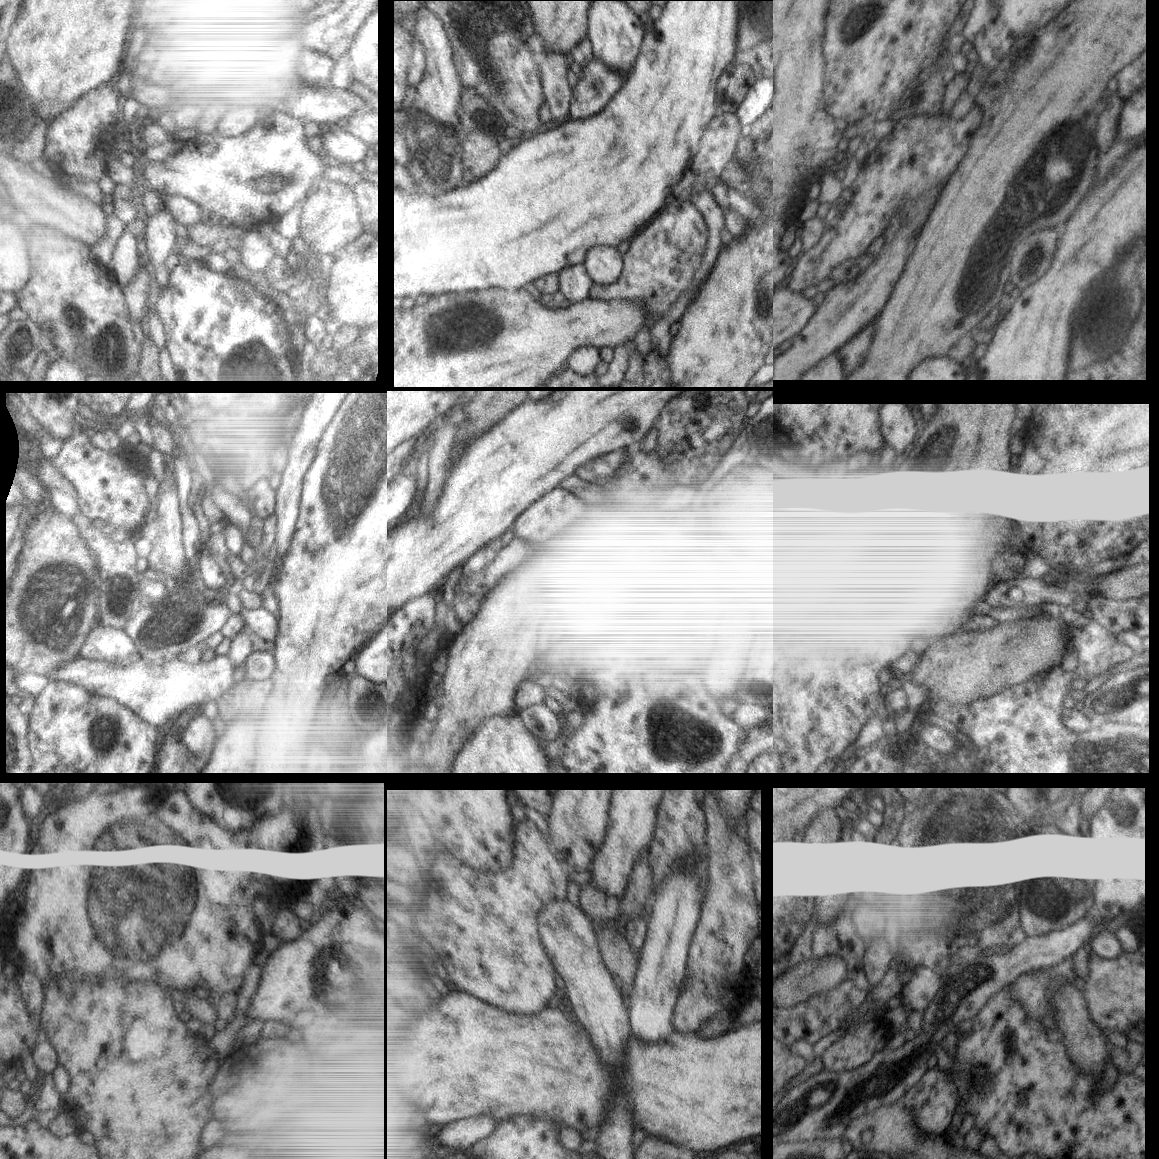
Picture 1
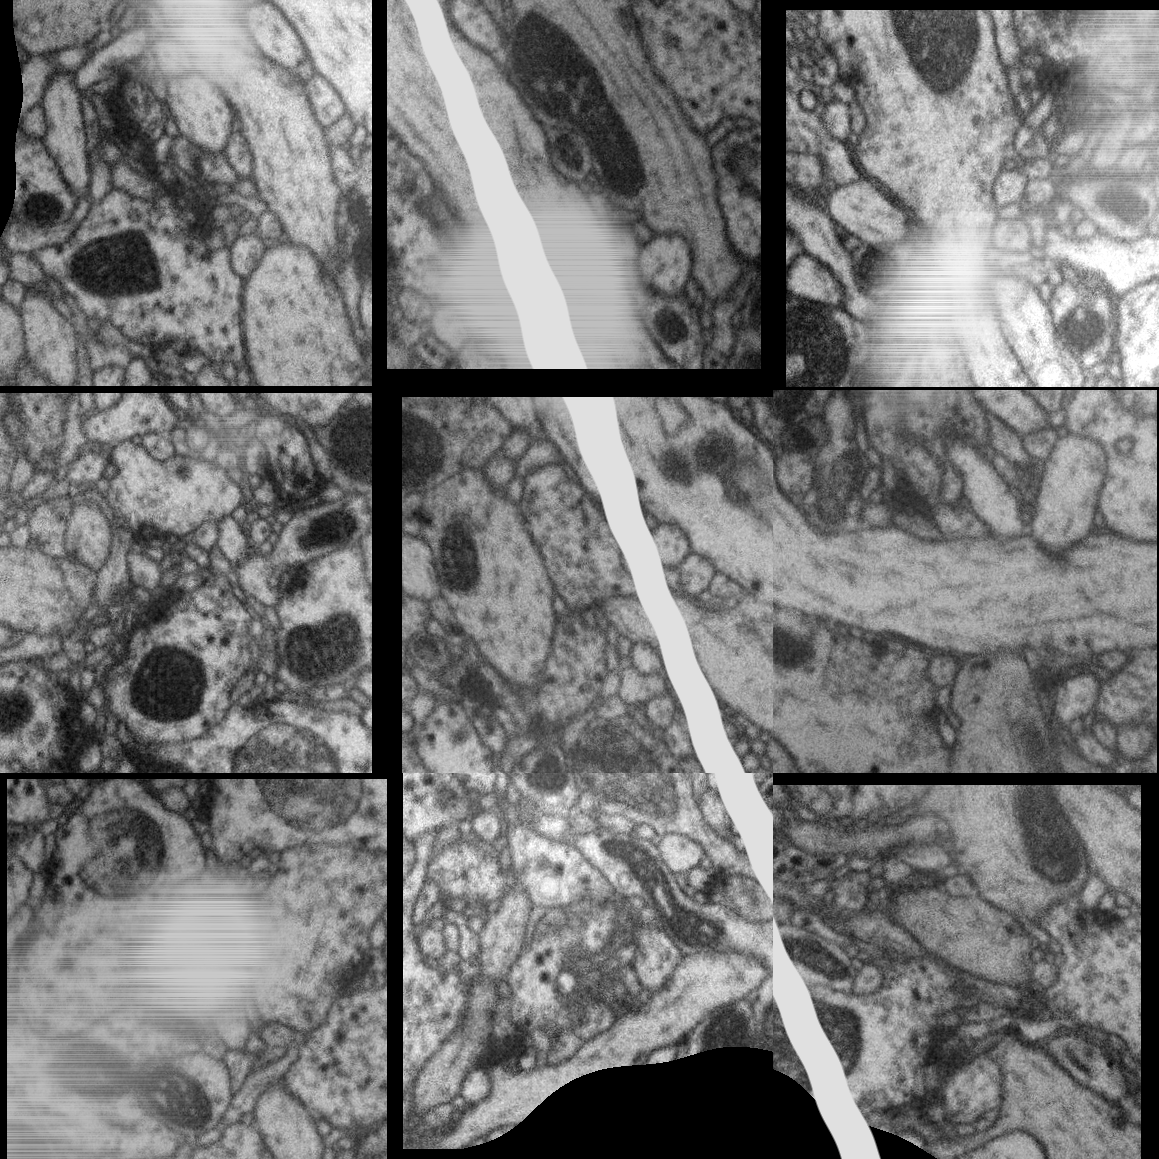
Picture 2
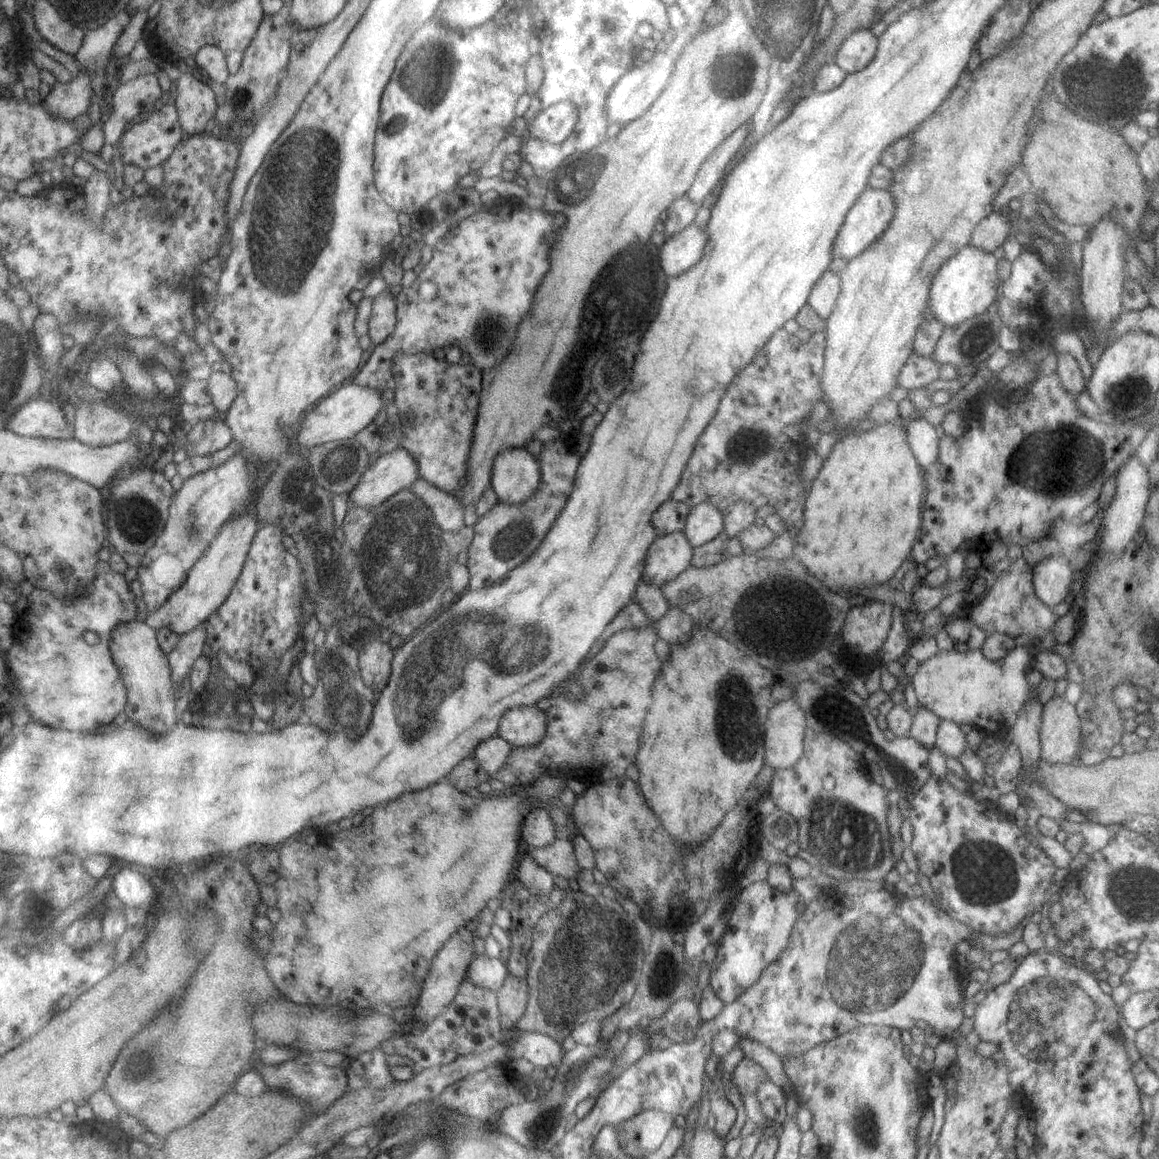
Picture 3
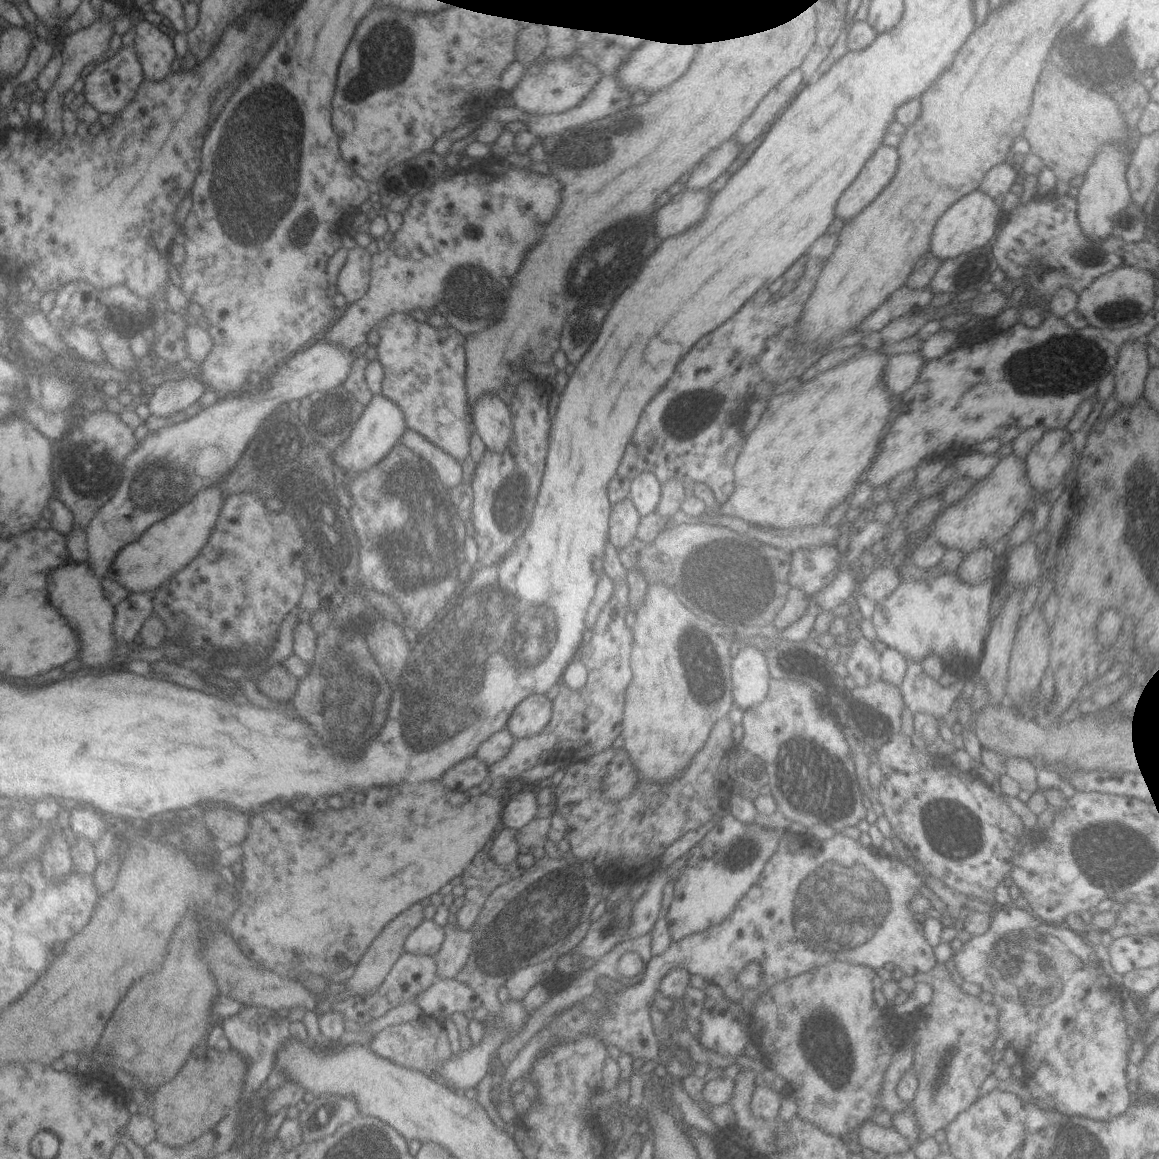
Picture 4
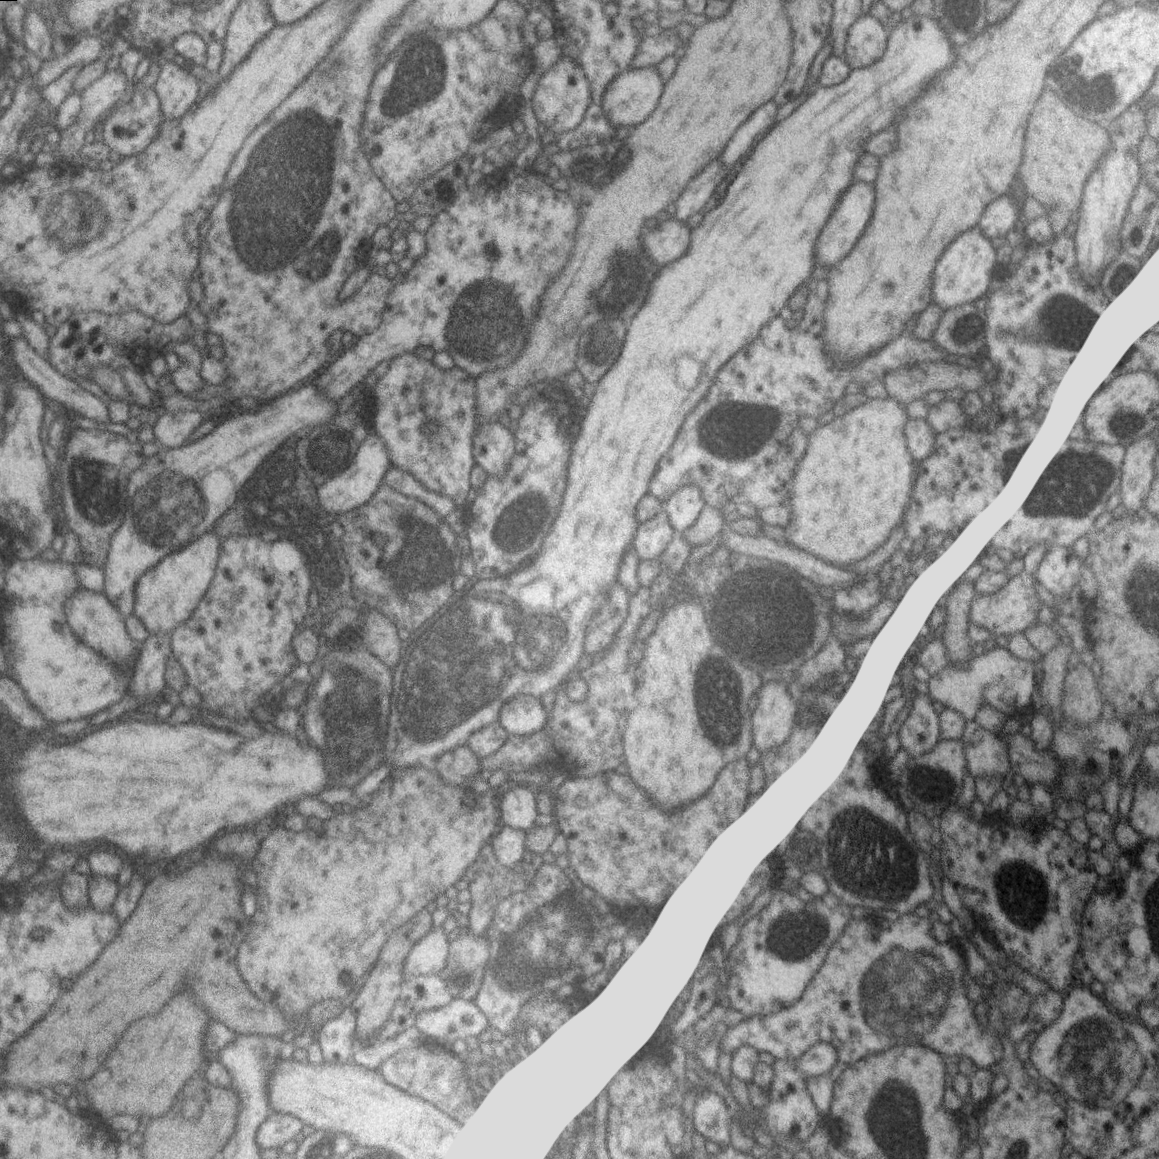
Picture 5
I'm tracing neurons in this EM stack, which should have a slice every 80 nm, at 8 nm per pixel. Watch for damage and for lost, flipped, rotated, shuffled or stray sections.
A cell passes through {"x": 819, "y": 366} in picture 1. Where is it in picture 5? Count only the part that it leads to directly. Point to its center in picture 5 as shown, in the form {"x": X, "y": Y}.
{"x": 364, "y": 477}

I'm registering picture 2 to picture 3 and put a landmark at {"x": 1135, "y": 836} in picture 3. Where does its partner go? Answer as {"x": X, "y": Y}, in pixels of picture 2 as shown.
{"x": 12, "y": 642}

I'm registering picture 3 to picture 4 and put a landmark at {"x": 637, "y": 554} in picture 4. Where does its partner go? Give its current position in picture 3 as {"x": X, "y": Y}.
{"x": 682, "y": 582}

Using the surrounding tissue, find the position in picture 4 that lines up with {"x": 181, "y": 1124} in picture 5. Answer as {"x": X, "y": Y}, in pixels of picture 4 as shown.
{"x": 186, "y": 1092}

